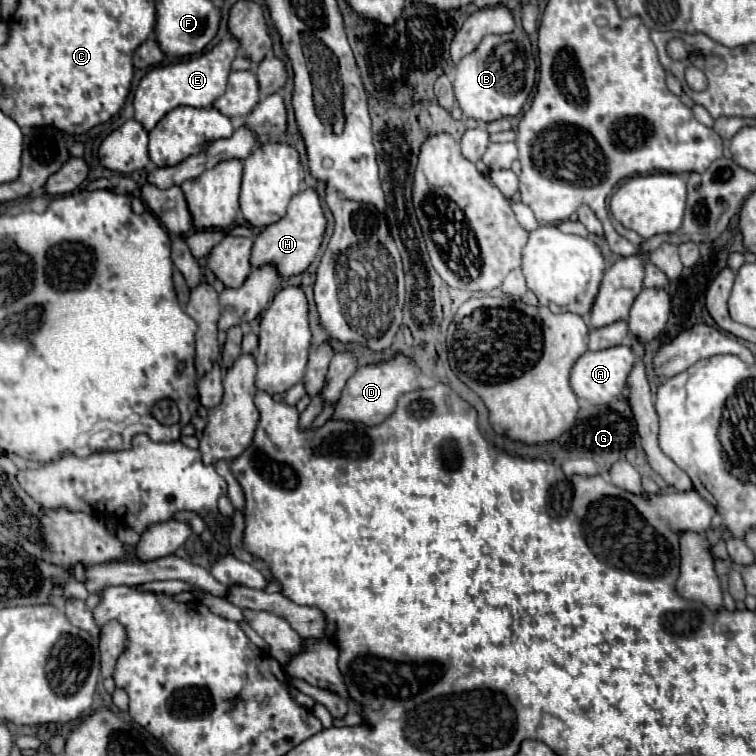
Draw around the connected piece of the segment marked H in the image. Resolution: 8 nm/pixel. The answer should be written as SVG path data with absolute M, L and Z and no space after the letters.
M308 187L292 197L288 205L288 213L268 227L264 227L252 247L252 267L260 267L264 263L276 263L280 277L290 277L306 271L306 267L316 259L322 239L326 231L326 217L320 207L320 197L316 189Z

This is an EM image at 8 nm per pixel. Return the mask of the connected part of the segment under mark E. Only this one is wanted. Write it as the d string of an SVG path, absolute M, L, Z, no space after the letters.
M230 37L220 41L212 51L206 51L186 60L172 63L172 65L155 66L138 85L134 93L134 119L144 125L146 131L150 131L168 111L180 105L190 107L212 107L212 103L224 93L232 61L240 49L240 43Z

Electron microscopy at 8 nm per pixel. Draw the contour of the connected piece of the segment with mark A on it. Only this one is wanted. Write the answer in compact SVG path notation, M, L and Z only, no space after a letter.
M618 345L602 351L586 351L572 367L570 385L580 399L590 401L592 405L604 405L622 395L622 391L626 389L626 377L634 367L634 361L636 355L628 345Z

